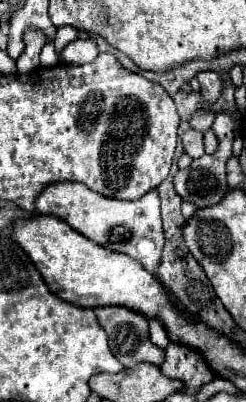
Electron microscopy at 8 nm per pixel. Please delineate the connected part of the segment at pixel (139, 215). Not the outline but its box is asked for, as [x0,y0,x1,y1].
[34,181,164,275]

